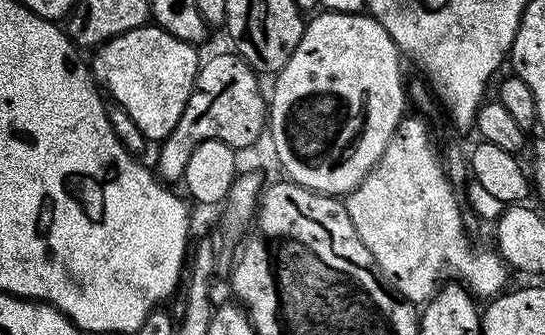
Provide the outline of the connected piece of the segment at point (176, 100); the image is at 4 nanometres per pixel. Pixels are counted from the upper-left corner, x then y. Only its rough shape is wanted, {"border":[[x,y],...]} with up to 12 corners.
{"border":[[147,25],[107,39],[92,74],[142,135],[167,139],[199,48]]}

